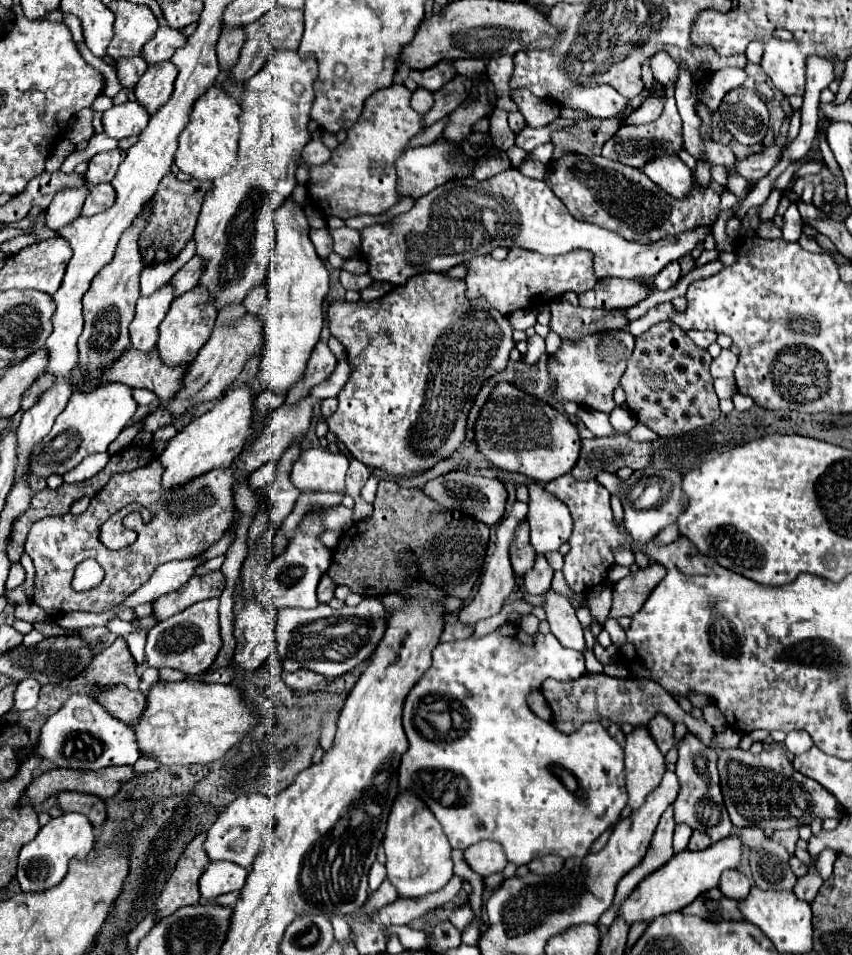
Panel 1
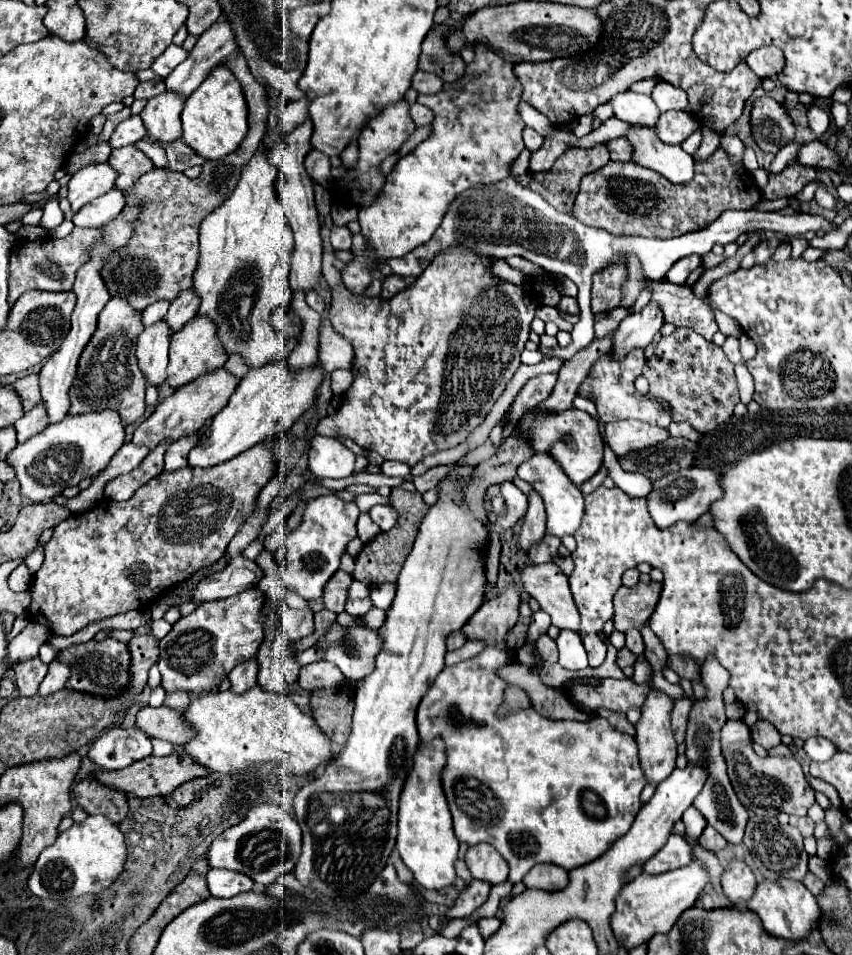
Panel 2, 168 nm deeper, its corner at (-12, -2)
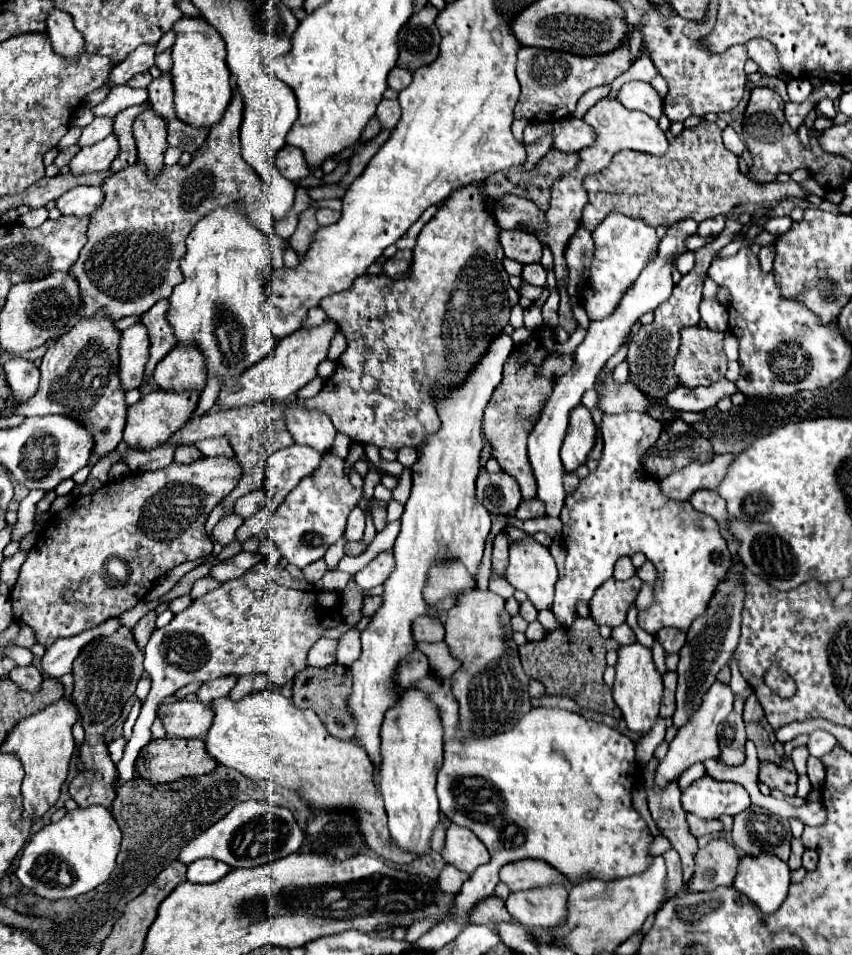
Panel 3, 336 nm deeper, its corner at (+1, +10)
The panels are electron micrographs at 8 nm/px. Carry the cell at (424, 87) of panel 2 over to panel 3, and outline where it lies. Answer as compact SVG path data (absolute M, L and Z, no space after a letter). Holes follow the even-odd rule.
M394 67L390 77L388 77L388 85L396 91L402 91L404 87L408 87L412 83L412 71L402 69L402 67Z

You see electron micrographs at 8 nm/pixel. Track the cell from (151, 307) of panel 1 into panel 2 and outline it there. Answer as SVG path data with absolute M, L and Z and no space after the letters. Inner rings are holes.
M159 321L147 327L137 341L139 369L147 379L147 385L161 385L167 379L167 351L169 351L169 327Z

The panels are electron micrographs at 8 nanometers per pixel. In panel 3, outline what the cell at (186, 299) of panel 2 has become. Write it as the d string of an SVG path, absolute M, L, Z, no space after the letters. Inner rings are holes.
M158 301L140 319L150 333L150 359L146 363L146 375L152 375L156 363L176 345L176 337L172 335L172 325L166 319L166 313L168 313L168 301Z

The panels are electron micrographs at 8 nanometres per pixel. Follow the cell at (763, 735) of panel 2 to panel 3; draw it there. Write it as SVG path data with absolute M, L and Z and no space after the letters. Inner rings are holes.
M750 695L744 705L744 723L762 723L762 719L764 719L764 711L760 703L754 695Z

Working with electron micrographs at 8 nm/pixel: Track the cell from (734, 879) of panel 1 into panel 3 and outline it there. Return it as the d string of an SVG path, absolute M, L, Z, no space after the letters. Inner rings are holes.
M712 839L696 855L696 877L688 891L712 891L720 885L732 887L740 857L736 847L724 839Z

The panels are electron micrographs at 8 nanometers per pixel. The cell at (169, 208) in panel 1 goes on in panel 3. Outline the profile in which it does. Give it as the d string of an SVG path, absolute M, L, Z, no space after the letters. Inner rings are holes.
M234 89L224 121L210 129L202 149L192 155L190 165L184 167L176 163L172 167L162 167L156 177L148 177L146 165L136 161L104 179L104 203L90 215L88 243L70 269L78 277L80 291L84 293L84 315L90 317L96 309L106 307L112 319L122 319L128 315L142 315L156 301L168 299L174 285L182 281L178 261L184 255L188 233L216 207L242 201L248 219L266 235L274 235L272 217L258 213L264 183L240 153L242 113L242 95Z

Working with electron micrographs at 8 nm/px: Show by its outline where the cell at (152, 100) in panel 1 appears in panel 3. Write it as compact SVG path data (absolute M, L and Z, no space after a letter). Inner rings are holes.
M150 105L134 119L132 133L138 145L138 159L148 165L148 175L154 175L164 167L162 155L168 147L166 125L166 119L158 117Z

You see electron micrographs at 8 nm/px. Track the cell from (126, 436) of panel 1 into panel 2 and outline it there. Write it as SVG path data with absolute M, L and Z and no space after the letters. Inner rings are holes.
M217 369L213 373L201 375L199 379L195 379L193 383L189 383L185 387L179 387L171 397L161 401L155 407L155 411L135 429L133 443L143 445L147 449L155 449L165 439L169 439L173 443L181 437L197 435L199 429L205 425L205 421L213 419L213 415L219 413L227 405L227 401L233 395L237 383L239 381L231 373L227 373L225 369Z

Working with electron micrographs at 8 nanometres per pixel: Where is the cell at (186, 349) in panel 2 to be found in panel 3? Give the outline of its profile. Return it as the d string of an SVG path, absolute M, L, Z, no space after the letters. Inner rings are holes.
M176 343L176 347L156 365L154 381L166 391L202 391L206 385L206 357L194 345Z

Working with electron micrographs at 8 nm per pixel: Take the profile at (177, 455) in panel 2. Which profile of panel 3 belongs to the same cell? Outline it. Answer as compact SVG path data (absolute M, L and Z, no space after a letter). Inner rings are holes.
M184 445L184 447L176 447L174 451L174 461L176 463L192 463L196 459L200 459L202 455L198 453L198 449L194 445Z

